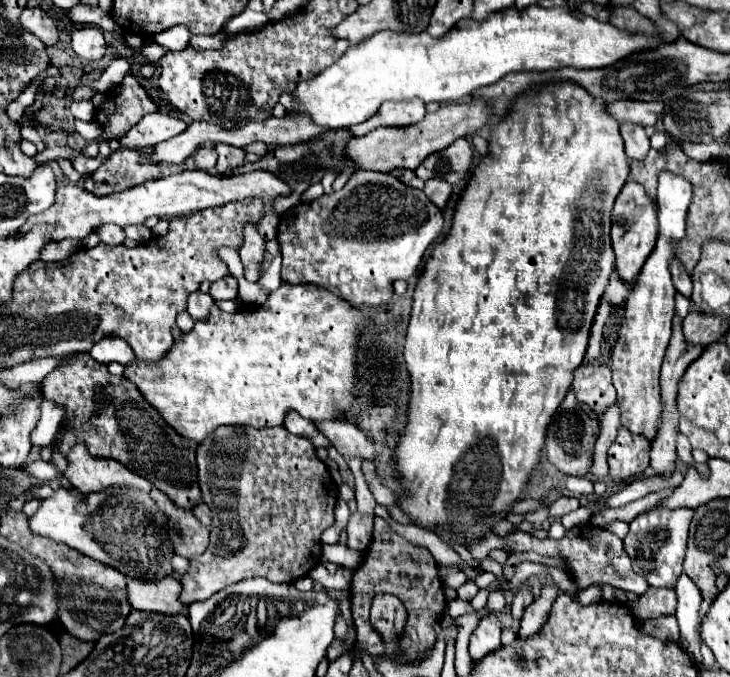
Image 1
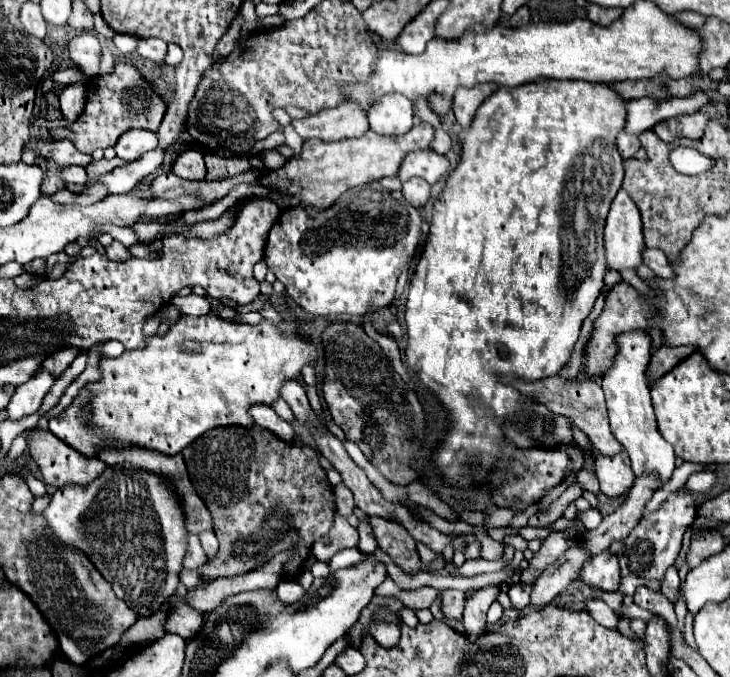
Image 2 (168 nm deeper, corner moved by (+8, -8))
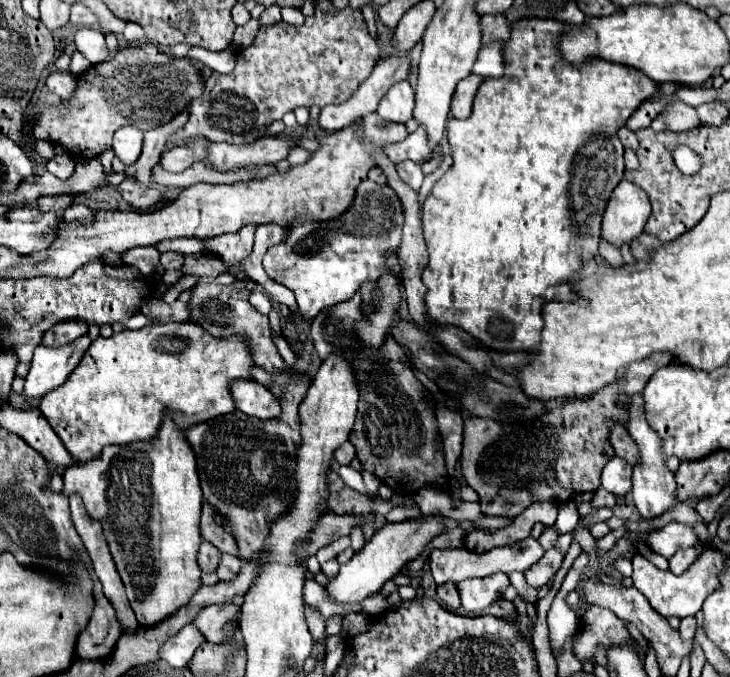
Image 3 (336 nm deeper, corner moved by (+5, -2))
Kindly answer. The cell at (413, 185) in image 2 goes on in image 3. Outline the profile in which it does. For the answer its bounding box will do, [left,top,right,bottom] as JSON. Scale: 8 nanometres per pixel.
[397,162,423,192]

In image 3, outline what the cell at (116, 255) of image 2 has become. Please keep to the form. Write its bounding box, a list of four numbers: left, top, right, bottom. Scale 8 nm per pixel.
[121,246,163,274]

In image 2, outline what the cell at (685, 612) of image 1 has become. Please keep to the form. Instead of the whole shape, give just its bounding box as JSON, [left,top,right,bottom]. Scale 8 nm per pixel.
[662,566,680,602]

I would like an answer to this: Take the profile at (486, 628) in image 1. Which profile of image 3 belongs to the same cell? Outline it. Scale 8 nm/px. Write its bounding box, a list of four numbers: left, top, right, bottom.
[457,574,509,616]

